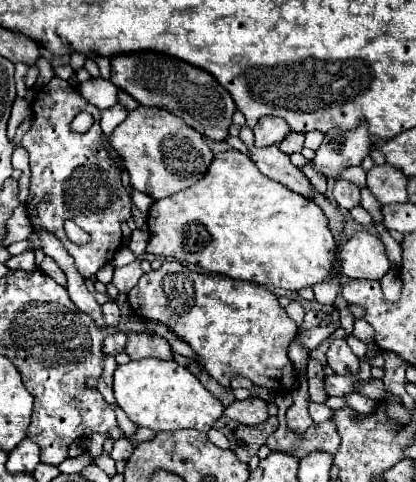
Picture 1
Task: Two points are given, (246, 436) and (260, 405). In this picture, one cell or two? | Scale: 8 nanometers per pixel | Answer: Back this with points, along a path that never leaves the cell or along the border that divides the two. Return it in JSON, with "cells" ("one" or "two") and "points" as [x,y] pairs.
{"cells":"two","points":[[223,414],[245,426],[263,423],[269,416]]}

